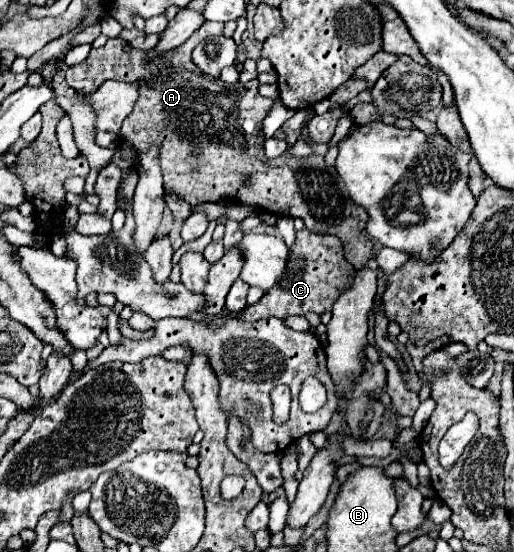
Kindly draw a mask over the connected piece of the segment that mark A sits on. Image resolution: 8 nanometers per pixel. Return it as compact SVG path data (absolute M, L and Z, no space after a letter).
M205 22L185 44L179 48L173 48L169 52L163 52L161 56L155 56L147 60L147 50L129 48L129 42L121 38L109 38L105 46L91 48L89 56L69 66L67 70L67 84L75 88L77 92L93 92L99 88L105 80L121 80L129 84L149 84L149 88L141 88L141 96L137 98L137 104L133 106L133 112L123 120L121 126L121 140L129 144L135 152L145 152L149 144L161 144L161 172L163 172L163 190L173 192L181 196L189 206L197 206L201 202L239 202L243 206L253 206L259 210L267 210L271 214L291 216L291 218L303 218L305 228L317 234L333 234L337 236L345 246L347 260L357 268L365 268L367 262L373 256L373 242L367 238L365 224L367 224L367 212L365 208L357 208L353 200L349 200L349 194L345 190L345 184L341 182L335 168L329 168L323 160L323 156L307 156L307 158L291 158L291 150L287 150L277 160L267 160L263 154L263 130L261 122L265 114L271 110L275 100L261 98L257 92L257 80L251 80L247 84L225 84L221 80L205 76L191 60L193 48L213 34L223 34L221 22Z

